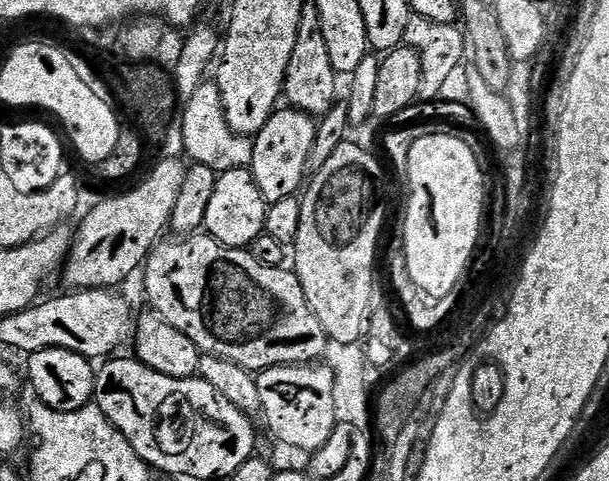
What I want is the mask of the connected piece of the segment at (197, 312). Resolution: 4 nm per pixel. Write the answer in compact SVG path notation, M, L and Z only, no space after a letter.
M190 234L185 238L174 239L178 240L163 239L155 244L154 251L146 257L144 265L144 273L146 272L146 296L150 299L151 306L162 315L159 317L169 324L171 328L180 330L180 334L188 337L197 346L199 352L207 356L224 358L228 362L232 362L236 366L240 366L246 369L246 371L255 374L263 372L266 368L274 368L277 364L308 364L321 361L325 357L322 355L326 352L326 344L328 345L326 331L322 329L320 322L312 314L312 310L308 306L308 298L304 298L304 290L293 271L287 270L285 267L260 266L260 262L256 262L254 255L247 249L229 248L221 244L219 240L213 240L208 234Z

